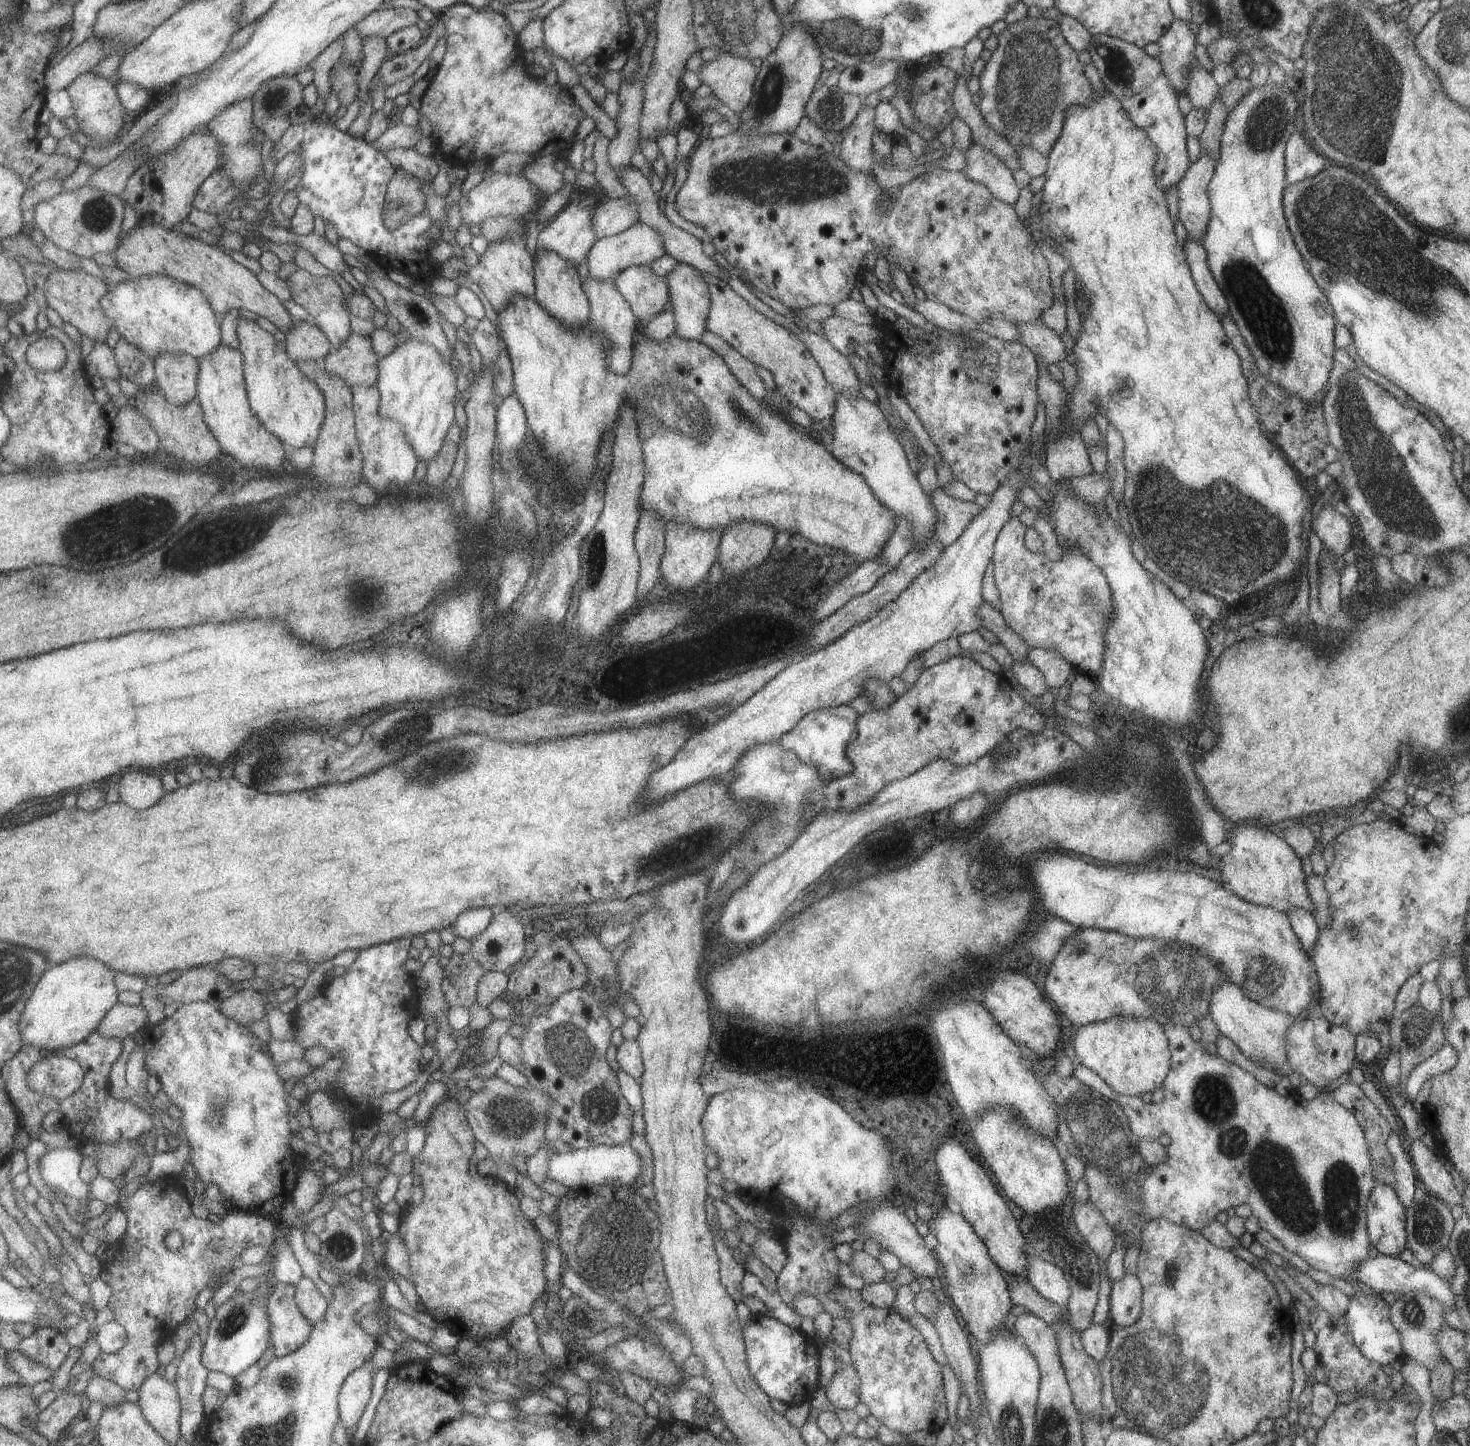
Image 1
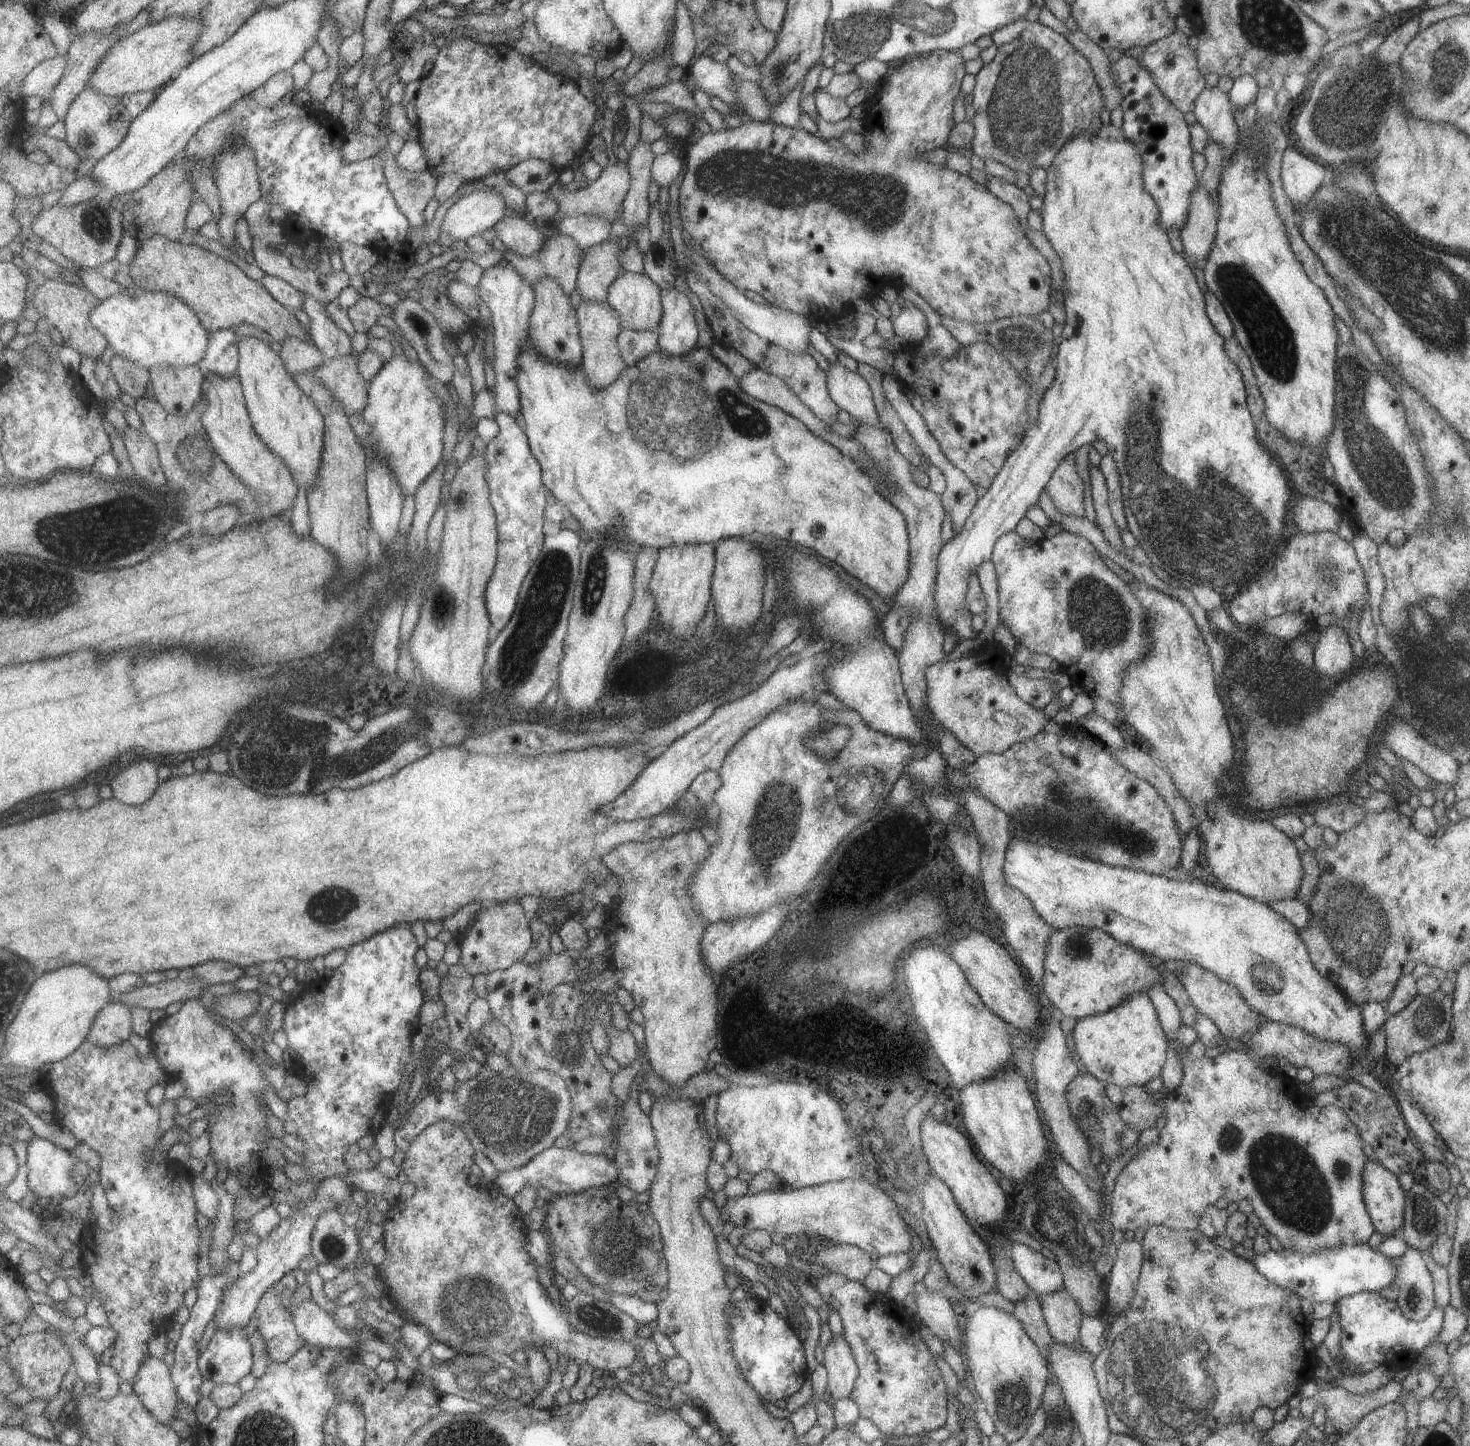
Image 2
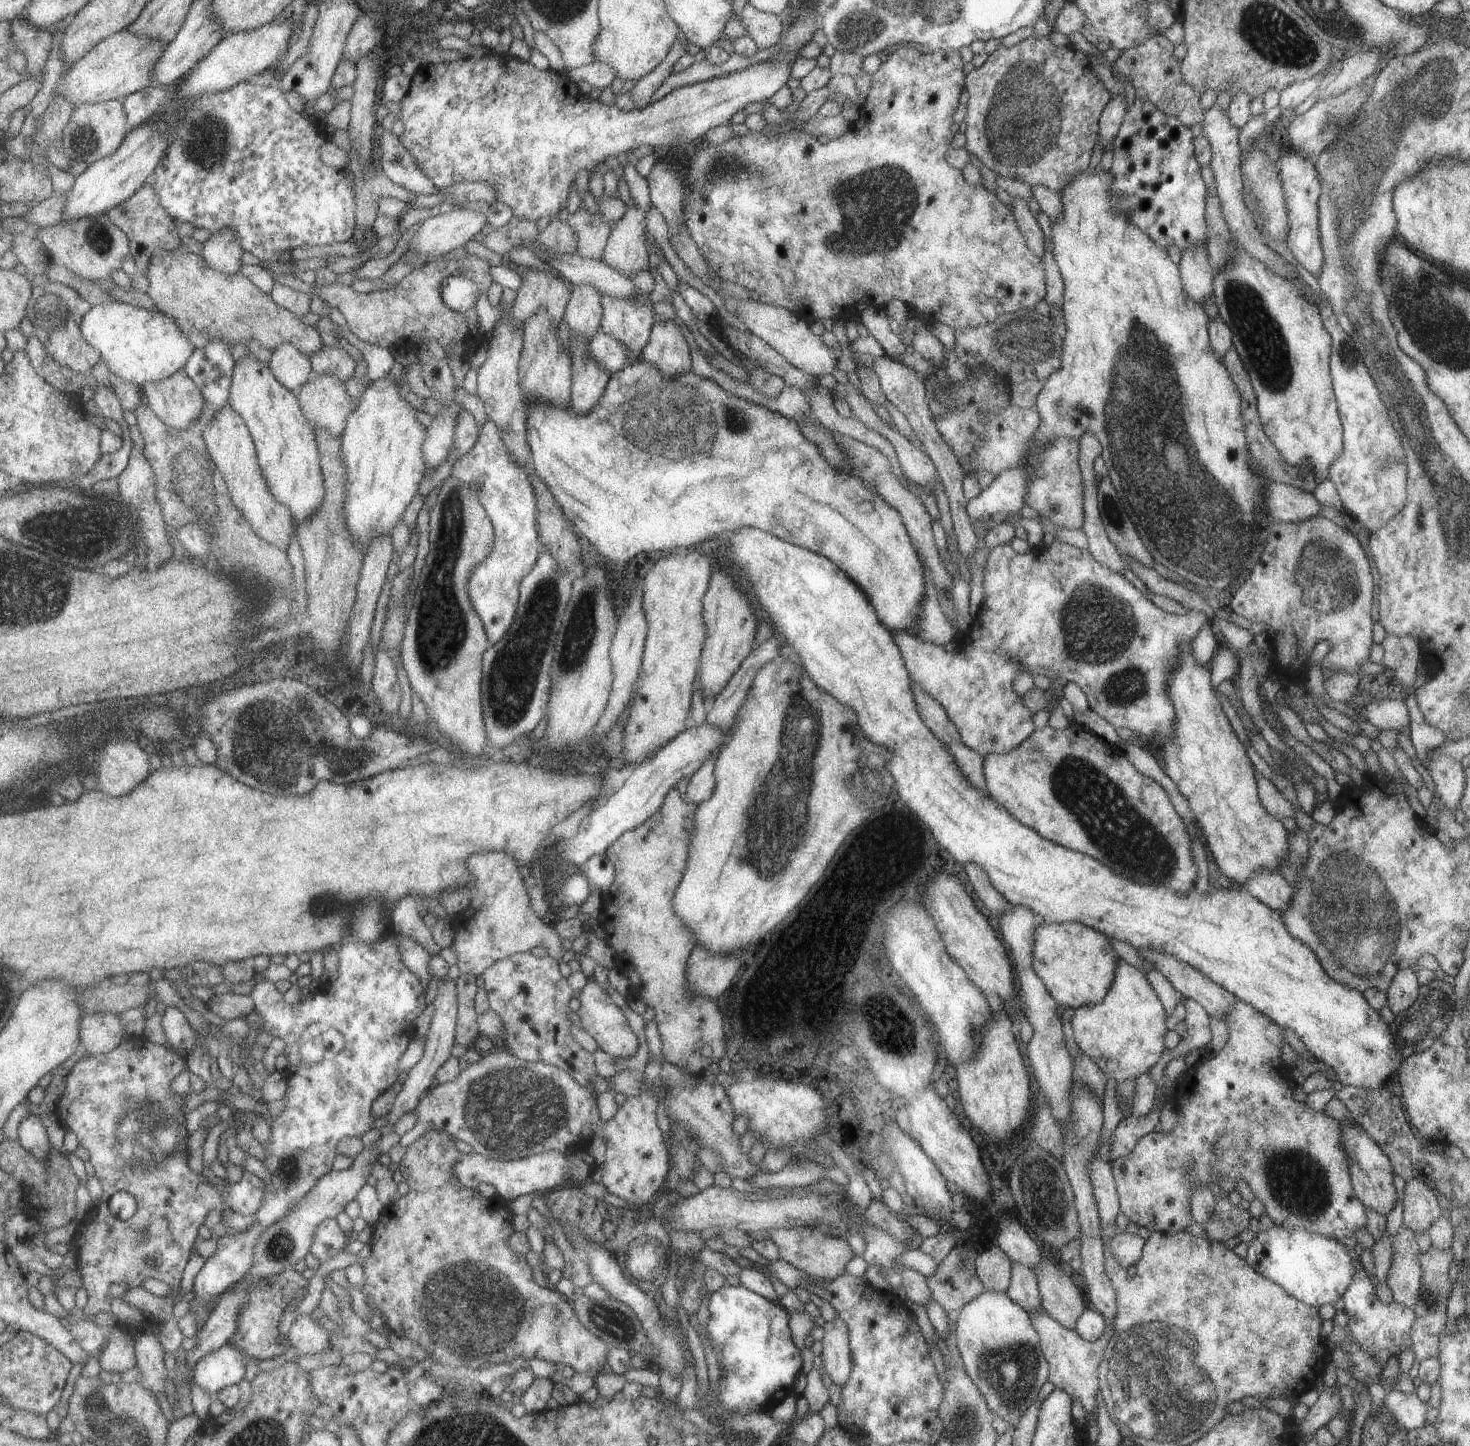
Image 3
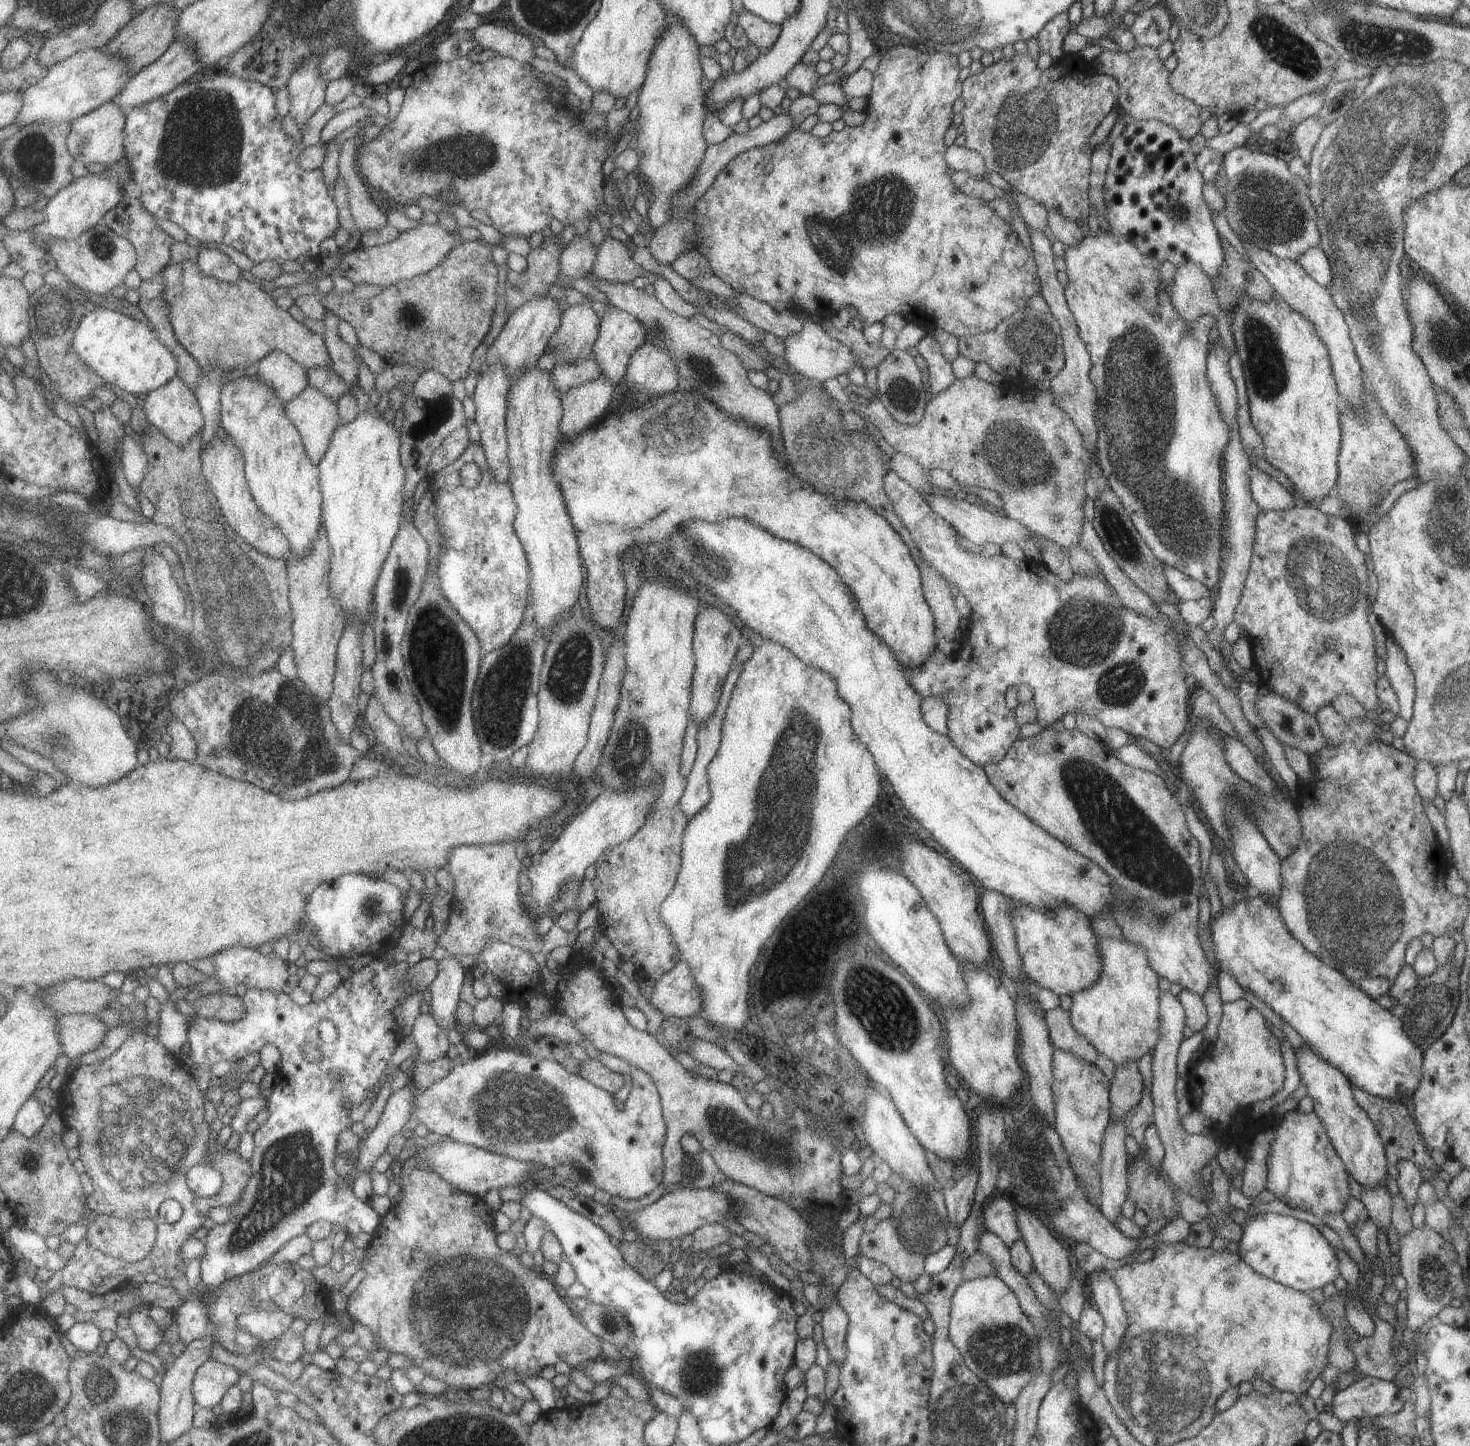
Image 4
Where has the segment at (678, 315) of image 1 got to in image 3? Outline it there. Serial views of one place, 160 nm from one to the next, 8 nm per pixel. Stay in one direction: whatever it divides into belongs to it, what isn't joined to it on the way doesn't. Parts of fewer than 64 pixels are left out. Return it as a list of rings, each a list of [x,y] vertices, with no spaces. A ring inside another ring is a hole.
[[[655,317],[647,344],[639,356],[657,367],[664,377],[680,375],[691,369],[685,336],[672,319]]]

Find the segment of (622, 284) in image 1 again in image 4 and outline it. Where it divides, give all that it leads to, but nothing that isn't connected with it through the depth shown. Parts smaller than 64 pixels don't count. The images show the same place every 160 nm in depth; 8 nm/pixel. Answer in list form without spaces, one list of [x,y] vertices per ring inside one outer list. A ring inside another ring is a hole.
[[[603,302],[603,304],[607,305],[607,308],[600,318],[598,335],[592,346],[592,354],[602,372],[601,376],[618,388],[619,384],[624,380],[630,356],[645,341],[644,328],[633,315],[623,312],[618,307],[607,304],[607,302]]]

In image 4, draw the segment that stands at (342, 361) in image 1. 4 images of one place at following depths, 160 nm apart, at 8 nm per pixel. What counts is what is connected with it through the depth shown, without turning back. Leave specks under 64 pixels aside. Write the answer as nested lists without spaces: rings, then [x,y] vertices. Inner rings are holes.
[[[310,385],[286,404],[286,411],[302,434],[310,459],[318,465],[342,424],[338,402]]]

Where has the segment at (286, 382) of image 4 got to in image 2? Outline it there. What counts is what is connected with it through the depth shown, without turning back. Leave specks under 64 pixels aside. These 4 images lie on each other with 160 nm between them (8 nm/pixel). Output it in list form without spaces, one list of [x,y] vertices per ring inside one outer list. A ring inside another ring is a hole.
[[[288,338],[282,343],[282,360],[287,371],[295,377],[303,372],[315,372],[325,362],[324,354],[313,341]]]

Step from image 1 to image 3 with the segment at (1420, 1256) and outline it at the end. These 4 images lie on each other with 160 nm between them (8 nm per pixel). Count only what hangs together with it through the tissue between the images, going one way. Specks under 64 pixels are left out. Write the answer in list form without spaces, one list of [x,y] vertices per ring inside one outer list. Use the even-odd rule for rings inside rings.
[[[1421,1179],[1406,1180],[1402,1194],[1402,1222],[1411,1232],[1426,1233],[1441,1215],[1442,1204]]]

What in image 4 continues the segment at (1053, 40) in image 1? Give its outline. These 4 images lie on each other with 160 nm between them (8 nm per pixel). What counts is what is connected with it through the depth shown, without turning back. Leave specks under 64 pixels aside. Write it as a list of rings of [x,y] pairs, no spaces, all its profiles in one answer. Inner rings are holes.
[[[1015,52],[1009,60],[1003,57],[995,59],[981,72],[970,73],[960,83],[960,97],[964,102],[960,112],[964,147],[981,155],[988,172],[999,174],[1011,189],[1042,204],[1047,211],[1056,208],[1066,219],[1086,221],[1090,207],[1088,176],[1092,153],[1088,142],[1100,120],[1117,104],[1118,82],[1113,77],[1097,73],[1090,61],[1086,61],[1079,52],[1064,53],[1043,70],[1027,52]]]

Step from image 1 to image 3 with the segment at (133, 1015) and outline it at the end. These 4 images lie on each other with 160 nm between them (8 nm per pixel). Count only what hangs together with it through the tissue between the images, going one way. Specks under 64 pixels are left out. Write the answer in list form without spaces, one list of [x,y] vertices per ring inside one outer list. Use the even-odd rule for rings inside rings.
[[[84,1013],[80,1035],[82,1045],[91,1055],[113,1052],[130,1037],[121,1017],[113,1013]]]

